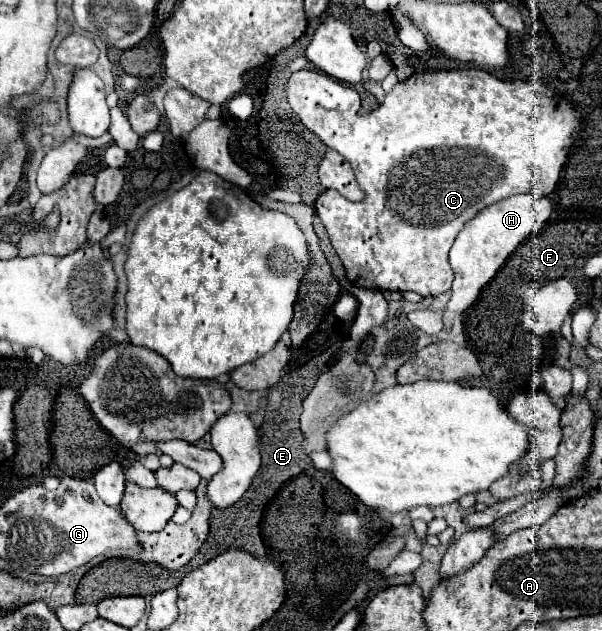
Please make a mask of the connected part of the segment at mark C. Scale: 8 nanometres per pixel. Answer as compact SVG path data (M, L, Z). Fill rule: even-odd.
M304 68L298 70L290 76L288 80L288 104L292 106L292 110L298 114L298 118L304 122L304 126L308 130L312 130L328 148L340 152L352 166L358 186L364 192L364 200L360 202L350 202L346 198L342 198L336 190L326 190L324 194L318 196L316 200L316 212L320 222L324 224L328 238L338 254L338 258L344 264L346 270L346 278L360 286L360 288L376 288L376 290L412 290L418 292L420 296L438 296L446 290L450 290L452 286L452 268L448 264L448 250L454 242L454 238L458 236L458 232L462 230L462 226L474 218L482 208L508 198L512 194L522 194L522 192L530 192L536 196L548 196L562 174L562 168L568 160L568 152L572 148L572 142L578 134L580 128L580 114L576 110L572 110L570 102L564 98L556 98L552 94L548 94L548 86L540 84L540 82L524 82L524 80L514 80L514 82L504 82L498 80L496 76L480 70L480 68L472 68L472 70L450 70L450 72L422 72L422 74L414 74L404 82L398 82L396 88L392 92L386 94L384 104L374 110L368 116L358 114L360 110L360 94L354 86L350 84L342 84L322 72L318 72L316 68Z

